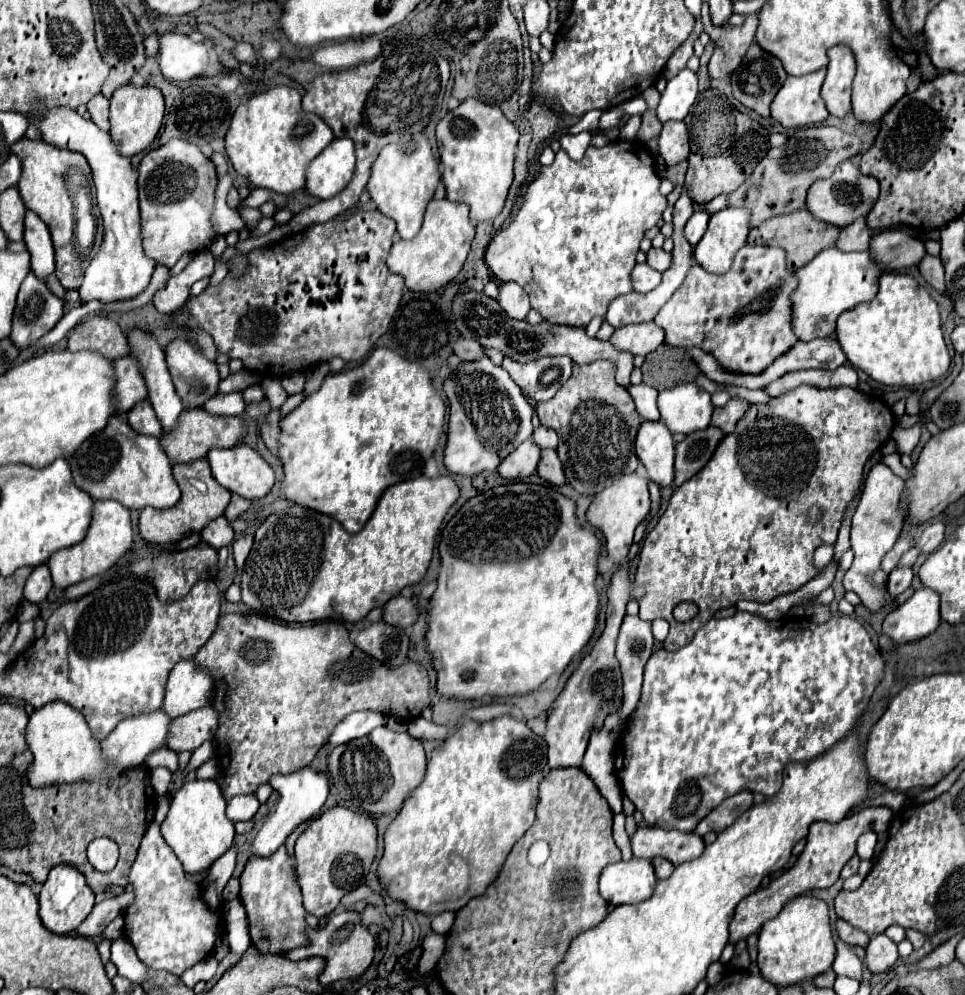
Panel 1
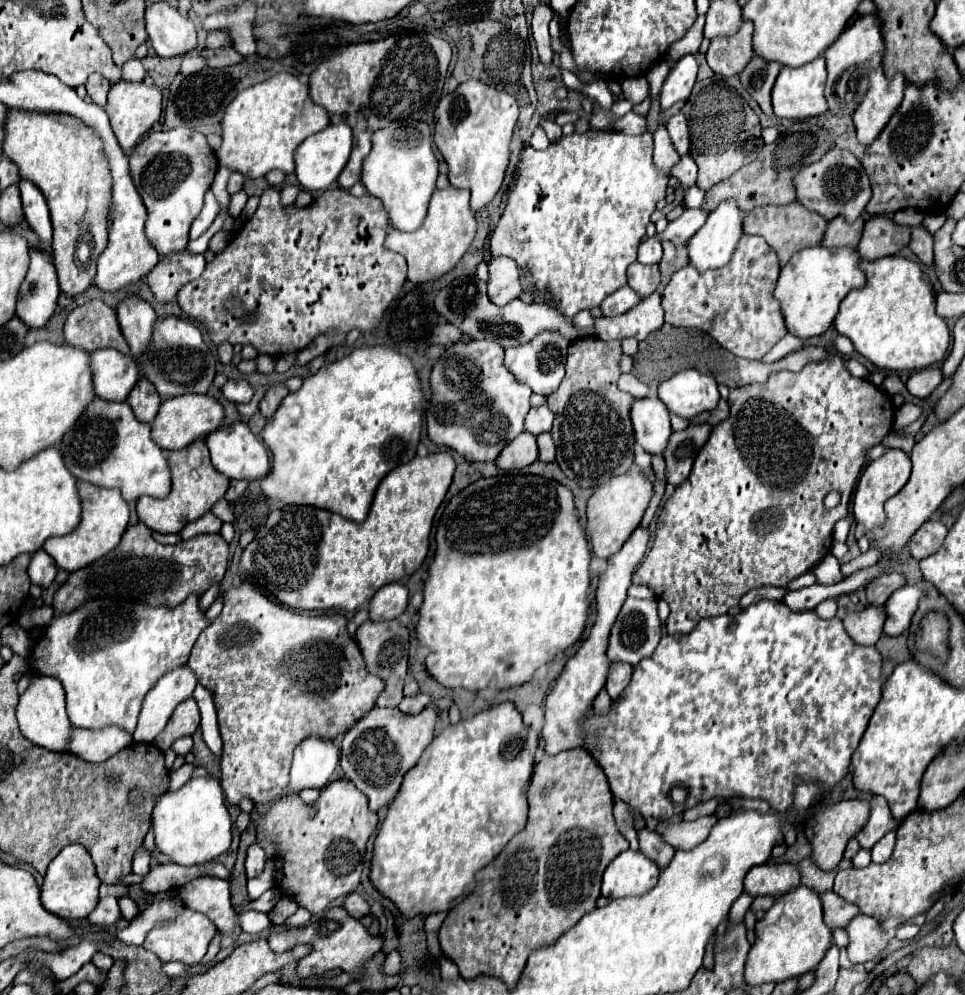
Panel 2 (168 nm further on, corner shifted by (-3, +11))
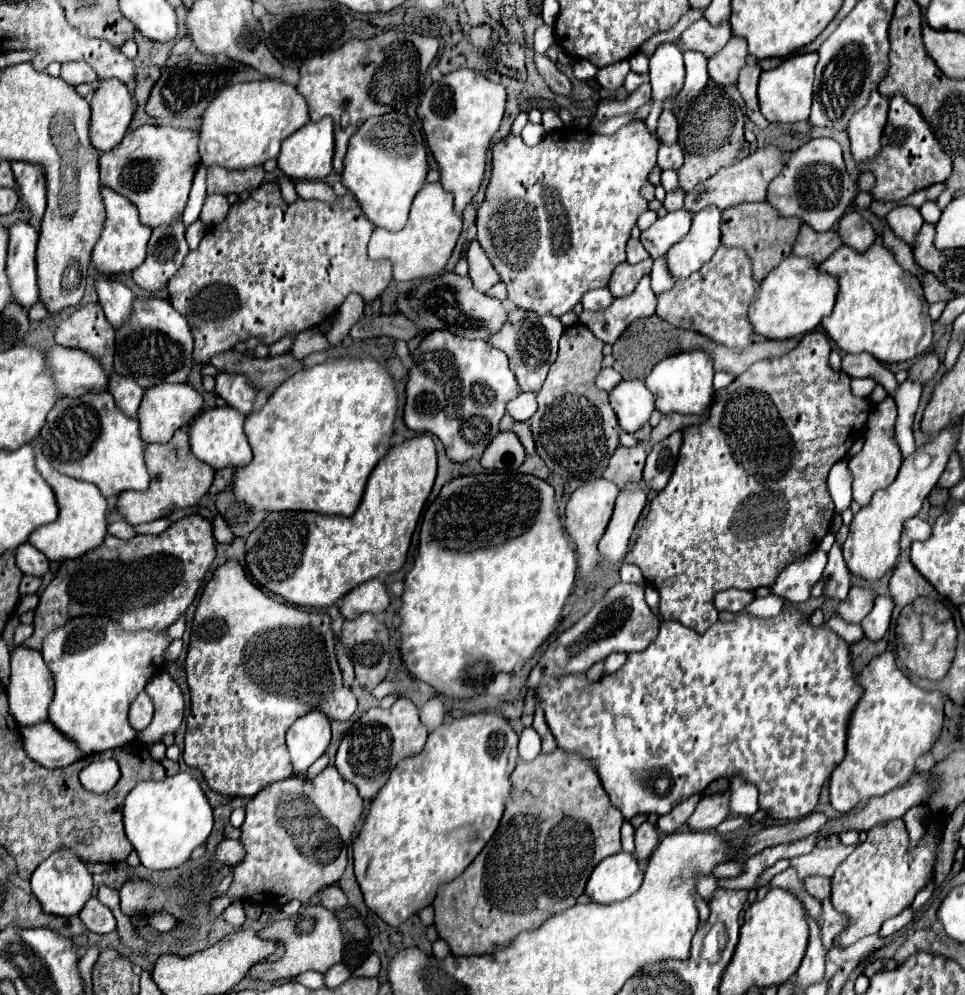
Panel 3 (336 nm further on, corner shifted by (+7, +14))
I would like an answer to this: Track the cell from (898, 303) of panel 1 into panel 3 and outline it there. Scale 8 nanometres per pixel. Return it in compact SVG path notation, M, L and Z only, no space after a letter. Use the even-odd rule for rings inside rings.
M872 243L864 253L842 245L818 269L834 275L840 285L834 311L822 319L822 327L844 353L870 353L882 363L898 363L928 351L932 343L928 303L910 281L912 275L896 263L884 245Z

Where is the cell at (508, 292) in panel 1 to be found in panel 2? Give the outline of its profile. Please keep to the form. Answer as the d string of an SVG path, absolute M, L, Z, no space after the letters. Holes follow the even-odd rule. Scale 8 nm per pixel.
M492 258L488 262L488 296L494 304L508 304L510 300L520 298L524 292L520 284L520 270L510 258Z

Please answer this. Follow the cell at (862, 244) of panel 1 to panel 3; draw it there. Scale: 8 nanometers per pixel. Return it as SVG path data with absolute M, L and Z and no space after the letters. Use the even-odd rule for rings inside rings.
M802 225L800 227L800 233L794 241L794 247L792 247L792 255L798 255L798 257L808 257L812 263L820 265L824 259L828 259L838 247L842 245L840 237L836 231L824 231L824 233L818 233L814 231L812 227L808 225Z

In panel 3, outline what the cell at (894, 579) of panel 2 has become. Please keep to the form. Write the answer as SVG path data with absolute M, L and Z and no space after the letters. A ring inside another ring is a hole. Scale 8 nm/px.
M852 587L846 601L840 601L836 613L846 623L860 623L870 613L874 597L876 595L868 587Z

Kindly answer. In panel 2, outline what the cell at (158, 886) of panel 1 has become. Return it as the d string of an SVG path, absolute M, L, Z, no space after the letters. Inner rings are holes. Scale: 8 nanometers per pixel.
M180 908L178 916L174 920L168 920L168 922L160 922L156 924L146 940L144 940L144 948L154 952L162 962L184 962L184 964L198 964L206 950L208 950L208 944L212 942L212 938L216 936L218 928L216 924L202 912L194 912L190 908Z

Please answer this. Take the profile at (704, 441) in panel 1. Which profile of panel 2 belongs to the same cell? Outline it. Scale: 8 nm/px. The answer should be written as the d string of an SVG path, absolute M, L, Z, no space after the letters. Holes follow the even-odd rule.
M692 424L686 430L674 432L670 436L670 442L664 452L666 480L670 484L678 486L688 478L688 474L692 470L690 466L694 464L698 450L706 444L710 430L712 430L710 424Z

